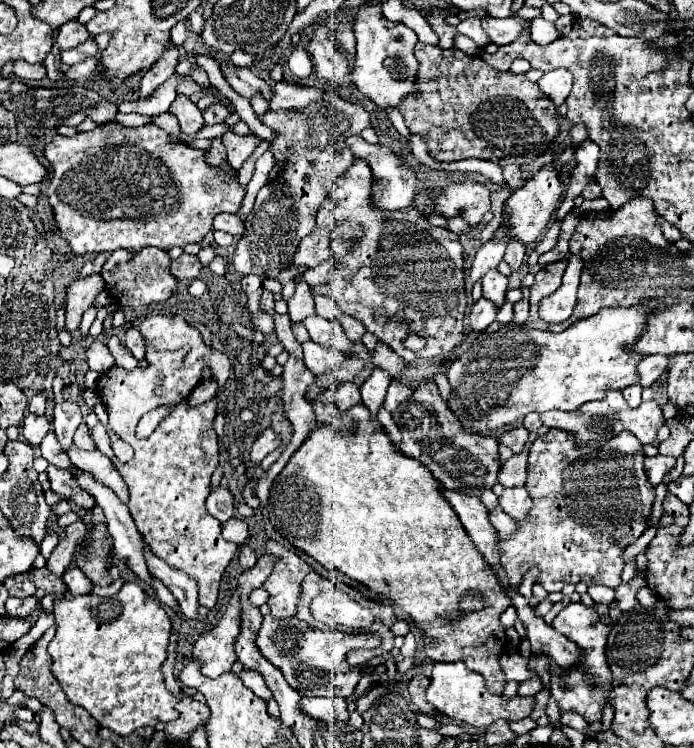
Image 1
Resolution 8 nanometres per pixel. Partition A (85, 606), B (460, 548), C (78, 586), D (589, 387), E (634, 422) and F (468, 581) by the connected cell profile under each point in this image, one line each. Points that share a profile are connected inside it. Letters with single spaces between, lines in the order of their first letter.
A
B F
C
D
E

